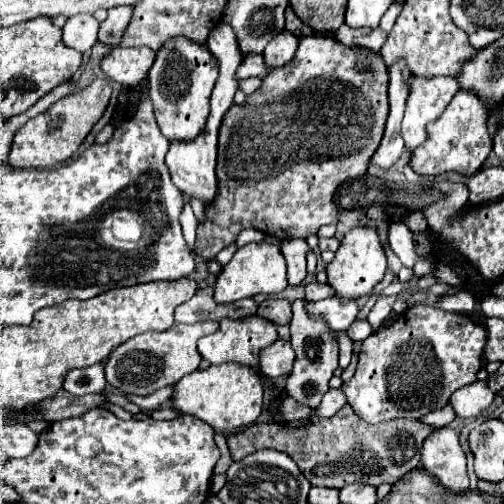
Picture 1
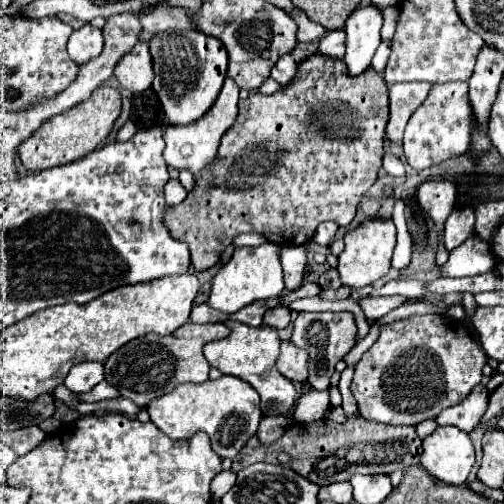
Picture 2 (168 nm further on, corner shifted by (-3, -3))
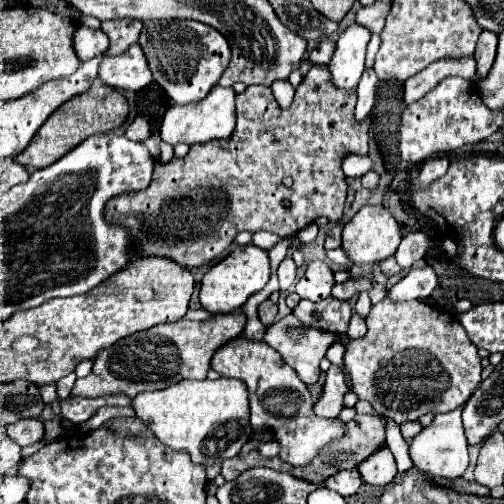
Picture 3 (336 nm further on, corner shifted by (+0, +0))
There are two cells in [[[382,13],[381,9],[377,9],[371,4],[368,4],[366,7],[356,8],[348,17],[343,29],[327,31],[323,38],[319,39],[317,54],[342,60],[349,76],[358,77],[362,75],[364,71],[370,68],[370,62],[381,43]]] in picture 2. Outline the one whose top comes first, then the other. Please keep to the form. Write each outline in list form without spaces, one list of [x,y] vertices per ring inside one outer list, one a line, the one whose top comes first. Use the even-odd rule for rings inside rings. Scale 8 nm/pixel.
[[[368,4],[356,8],[348,17],[343,28],[346,44],[341,60],[349,76],[358,77],[370,68],[370,62],[381,43],[382,13],[381,9]]]
[[[343,29],[327,31],[319,41],[317,54],[336,60],[343,59],[346,44],[346,34]]]

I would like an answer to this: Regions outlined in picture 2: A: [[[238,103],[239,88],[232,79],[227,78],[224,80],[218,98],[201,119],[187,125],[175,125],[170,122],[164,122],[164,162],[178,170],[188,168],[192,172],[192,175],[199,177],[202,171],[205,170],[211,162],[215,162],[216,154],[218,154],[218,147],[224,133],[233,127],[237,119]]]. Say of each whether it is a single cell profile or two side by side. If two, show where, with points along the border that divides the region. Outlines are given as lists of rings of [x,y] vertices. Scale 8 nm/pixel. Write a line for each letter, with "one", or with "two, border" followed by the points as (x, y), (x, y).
A: one

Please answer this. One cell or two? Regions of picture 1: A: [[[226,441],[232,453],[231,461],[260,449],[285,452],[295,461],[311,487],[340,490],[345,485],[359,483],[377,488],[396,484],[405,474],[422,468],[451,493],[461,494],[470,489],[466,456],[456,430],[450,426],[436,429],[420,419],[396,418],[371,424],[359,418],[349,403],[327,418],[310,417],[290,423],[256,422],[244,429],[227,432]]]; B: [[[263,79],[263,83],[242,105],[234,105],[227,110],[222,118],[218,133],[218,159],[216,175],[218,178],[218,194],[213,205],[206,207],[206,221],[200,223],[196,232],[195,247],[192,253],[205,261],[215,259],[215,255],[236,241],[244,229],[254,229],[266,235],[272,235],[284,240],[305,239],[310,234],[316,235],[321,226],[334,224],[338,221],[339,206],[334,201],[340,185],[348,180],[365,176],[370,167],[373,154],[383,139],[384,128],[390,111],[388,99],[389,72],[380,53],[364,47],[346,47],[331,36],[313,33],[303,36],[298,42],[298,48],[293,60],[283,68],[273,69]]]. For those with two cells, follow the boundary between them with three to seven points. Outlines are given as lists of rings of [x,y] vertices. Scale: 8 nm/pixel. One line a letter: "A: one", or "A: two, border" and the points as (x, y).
A: two, border (436, 430), (422, 444), (420, 449), (421, 467)
B: one

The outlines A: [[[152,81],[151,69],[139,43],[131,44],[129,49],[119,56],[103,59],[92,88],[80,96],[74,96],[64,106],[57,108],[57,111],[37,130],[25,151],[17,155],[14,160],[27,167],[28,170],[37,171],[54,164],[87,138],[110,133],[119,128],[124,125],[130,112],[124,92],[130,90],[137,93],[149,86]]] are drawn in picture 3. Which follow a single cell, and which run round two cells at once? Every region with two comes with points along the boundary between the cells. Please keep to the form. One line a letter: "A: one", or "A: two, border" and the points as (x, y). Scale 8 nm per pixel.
A: two, border (98, 76), (108, 85), (123, 92)

